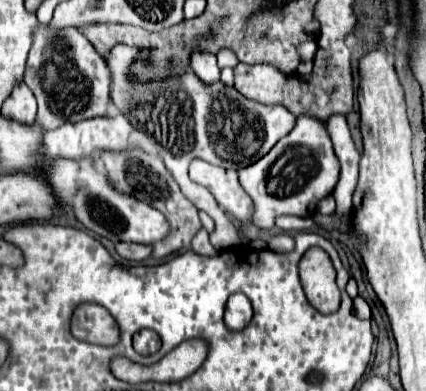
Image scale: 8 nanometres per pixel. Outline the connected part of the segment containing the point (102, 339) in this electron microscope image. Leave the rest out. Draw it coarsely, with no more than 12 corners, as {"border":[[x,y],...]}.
{"border":[[79,304],[71,334],[91,344],[115,344],[119,328],[97,304]]}

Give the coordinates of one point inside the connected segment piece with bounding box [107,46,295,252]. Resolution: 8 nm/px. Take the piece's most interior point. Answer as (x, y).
(185, 119)

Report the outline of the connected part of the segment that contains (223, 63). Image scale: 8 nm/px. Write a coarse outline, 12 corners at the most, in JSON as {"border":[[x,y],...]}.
{"border":[[221,50],[219,68],[235,68],[239,64],[231,50]]}

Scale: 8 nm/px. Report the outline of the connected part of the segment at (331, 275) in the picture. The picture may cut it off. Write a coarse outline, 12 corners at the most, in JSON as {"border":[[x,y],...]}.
{"border":[[321,248],[298,265],[311,306],[323,314],[339,308],[335,268]]}

